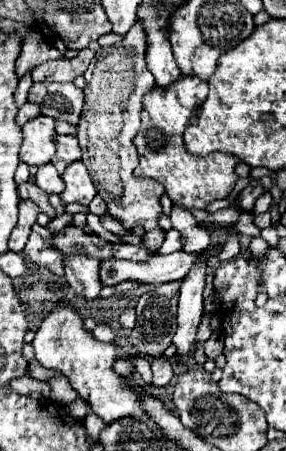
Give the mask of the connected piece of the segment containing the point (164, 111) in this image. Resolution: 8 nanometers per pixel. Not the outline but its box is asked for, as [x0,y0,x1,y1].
[134,77,238,209]

